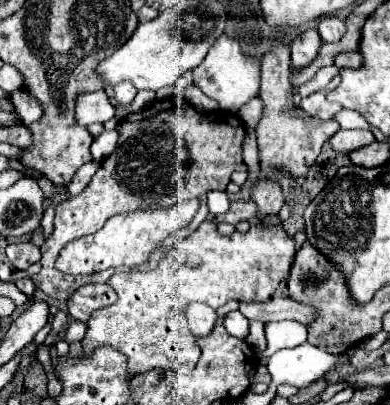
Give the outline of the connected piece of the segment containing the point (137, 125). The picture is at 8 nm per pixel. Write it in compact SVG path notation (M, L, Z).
M180 96L154 100L142 112L126 116L118 126L118 146L100 164L90 184L68 202L56 206L54 230L42 244L42 270L32 276L38 290L56 300L68 300L68 296L88 282L108 282L108 278L120 268L110 268L90 276L70 276L54 268L58 252L72 240L92 234L110 216L120 212L150 210L162 206L162 196L176 192L182 200L200 198L200 208L206 206L208 190L226 190L230 174L234 170L246 170L242 160L244 124L232 114L200 112Z

